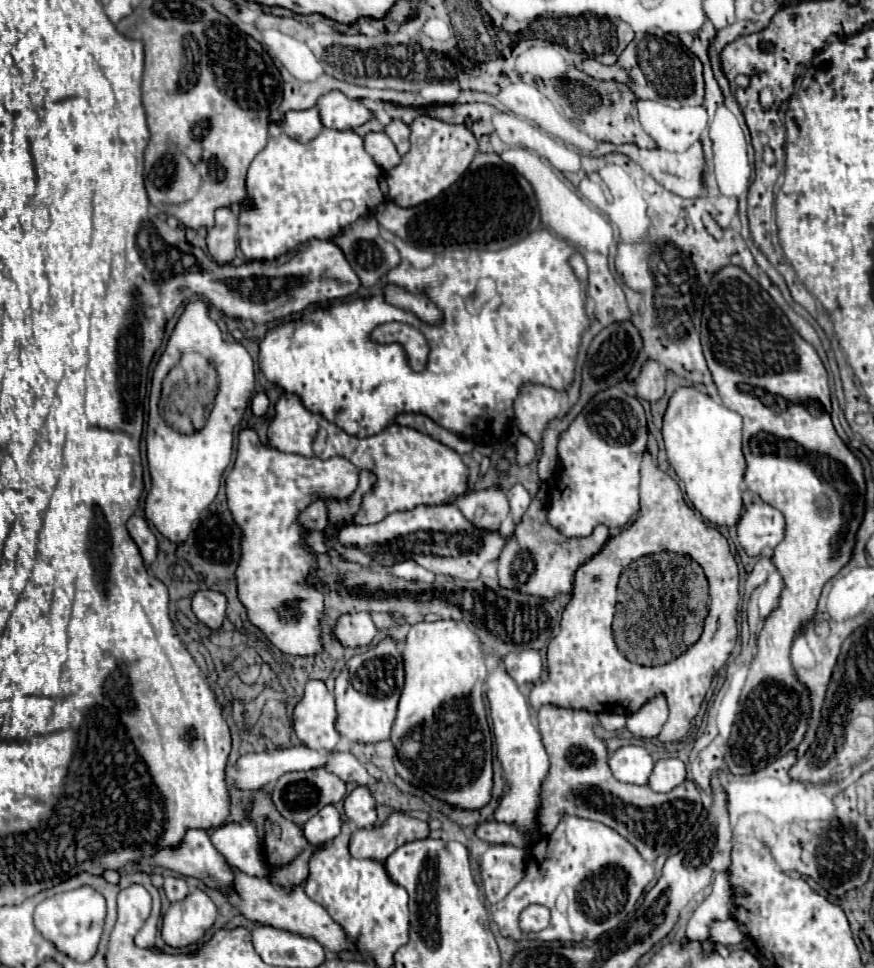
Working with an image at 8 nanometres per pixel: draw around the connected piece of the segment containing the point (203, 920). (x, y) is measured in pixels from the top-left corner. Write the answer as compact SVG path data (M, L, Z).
M195 889L185 901L173 903L163 917L163 941L169 947L189 947L199 943L205 933L213 927L217 907L201 891Z

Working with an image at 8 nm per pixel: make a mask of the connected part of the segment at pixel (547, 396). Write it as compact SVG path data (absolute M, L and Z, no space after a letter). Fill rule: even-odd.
M527 385L515 401L515 425L533 443L541 443L545 427L559 417L561 393L543 385Z

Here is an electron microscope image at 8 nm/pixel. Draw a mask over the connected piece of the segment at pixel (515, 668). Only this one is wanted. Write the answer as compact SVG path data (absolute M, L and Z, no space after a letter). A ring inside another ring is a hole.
M533 649L521 653L509 653L509 657L505 657L503 663L507 673L515 679L517 685L537 683L541 677L541 657Z

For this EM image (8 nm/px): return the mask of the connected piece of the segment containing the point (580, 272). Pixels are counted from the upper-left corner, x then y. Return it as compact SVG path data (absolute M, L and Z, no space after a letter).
M573 253L569 263L571 263L571 267L573 267L575 275L579 277L579 281L581 281L581 283L585 283L585 281L587 281L587 265L585 265L585 261L583 261L581 253Z

